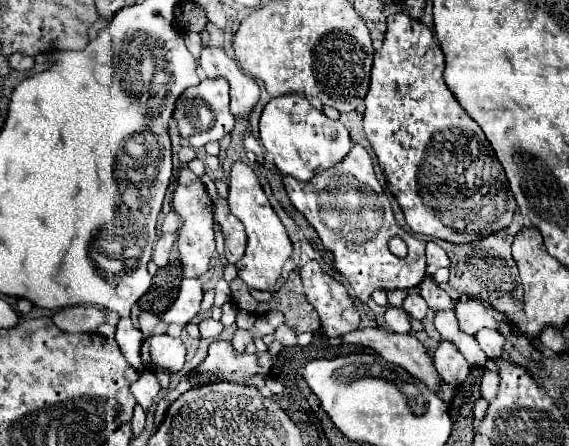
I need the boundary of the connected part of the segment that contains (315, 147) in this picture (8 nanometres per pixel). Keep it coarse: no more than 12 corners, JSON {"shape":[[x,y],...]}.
{"shape":[[297,93],[273,97],[259,121],[277,169],[299,181],[353,147]]}

